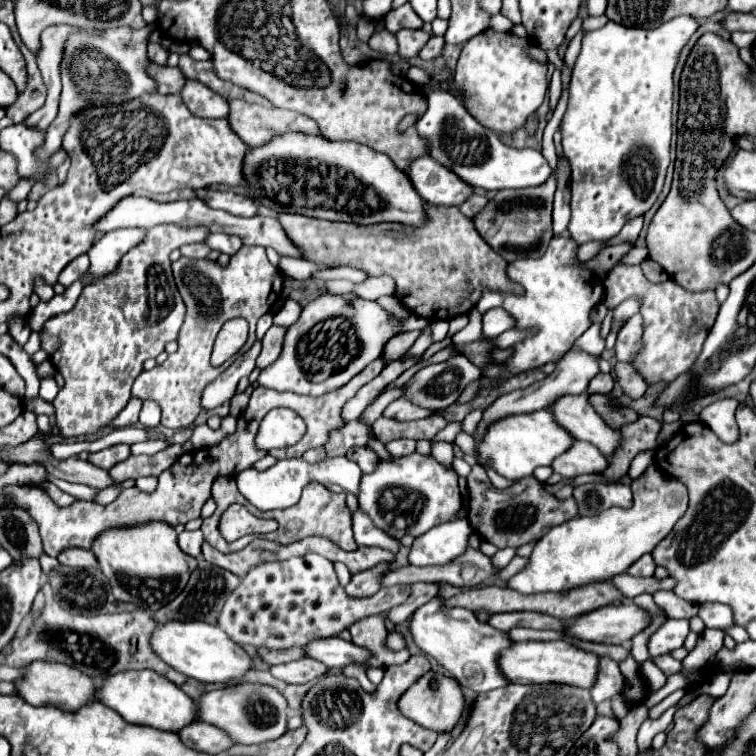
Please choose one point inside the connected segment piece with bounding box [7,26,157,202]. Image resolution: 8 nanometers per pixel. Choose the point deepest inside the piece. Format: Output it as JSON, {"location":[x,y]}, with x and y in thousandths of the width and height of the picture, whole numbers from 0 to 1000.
{"location":[143,90]}

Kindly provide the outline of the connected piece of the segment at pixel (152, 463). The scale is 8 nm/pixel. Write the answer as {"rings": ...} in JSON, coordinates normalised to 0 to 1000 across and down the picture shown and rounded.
{"rings":[[[229,587],[202,603],[171,603],[168,608],[147,619],[144,627],[152,630],[152,635],[157,638],[165,638],[168,632],[181,635],[187,630],[210,630],[216,622],[226,619],[239,601],[242,601],[239,587]]]}

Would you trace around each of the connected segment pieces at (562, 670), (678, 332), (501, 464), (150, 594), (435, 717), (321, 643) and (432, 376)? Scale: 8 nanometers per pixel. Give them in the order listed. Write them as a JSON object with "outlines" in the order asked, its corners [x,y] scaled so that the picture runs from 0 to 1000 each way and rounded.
{"outlines":[[[[694,847],[681,849],[660,865],[660,886],[679,905],[761,905],[766,910],[782,910],[787,902],[787,889],[792,870],[782,862],[755,854],[753,849],[718,849],[718,847]]],[[[824,352],[821,357],[827,360],[840,360],[837,365],[832,365],[832,370],[840,370],[837,376],[827,376],[821,381],[821,376],[816,378],[819,384],[819,394],[832,394],[837,389],[851,394],[851,405],[848,405],[848,418],[851,418],[851,429],[853,429],[853,442],[851,442],[851,463],[845,466],[843,476],[837,479],[837,484],[848,492],[848,497],[853,500],[853,505],[861,508],[885,508],[888,503],[893,503],[901,492],[911,489],[914,481],[919,479],[919,474],[925,471],[930,452],[938,442],[938,434],[946,426],[951,402],[946,394],[946,386],[909,386],[906,381],[901,381],[893,370],[880,370],[874,376],[864,376],[858,373],[853,365],[843,362],[848,360],[848,354],[837,354],[835,352]]],[[[708,542],[700,548],[679,548],[652,558],[642,577],[631,585],[628,598],[636,616],[649,616],[657,627],[668,630],[671,635],[687,635],[702,630],[710,616],[726,616],[729,608],[742,603],[758,579],[753,571],[739,566],[726,542]]],[[[213,688],[144,698],[123,714],[120,728],[149,778],[149,788],[200,810],[224,799],[245,778],[253,757],[261,751],[261,741],[237,725],[231,698]]],[[[573,889],[560,894],[554,902],[549,902],[528,926],[528,939],[538,950],[544,950],[546,955],[552,955],[562,963],[570,963],[581,971],[599,966],[599,960],[604,958],[604,952],[612,944],[612,937],[615,937],[615,926],[612,926],[612,918],[610,918],[604,899],[589,897],[589,894],[581,894]]],[[[440,841],[440,844],[411,847],[403,854],[403,868],[430,878],[433,884],[454,884],[467,876],[483,876],[488,870],[488,862],[470,854],[467,849]]],[[[597,471],[589,479],[567,481],[554,489],[536,516],[538,529],[570,542],[597,537],[618,508],[636,500],[636,489],[628,487],[615,471]]]]}

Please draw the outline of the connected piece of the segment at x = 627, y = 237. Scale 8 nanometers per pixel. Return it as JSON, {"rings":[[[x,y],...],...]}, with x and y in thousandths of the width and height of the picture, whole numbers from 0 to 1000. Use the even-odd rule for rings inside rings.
{"rings":[[[851,286],[832,291],[832,294],[824,299],[824,304],[821,304],[813,315],[808,315],[800,325],[813,325],[813,323],[821,323],[821,320],[840,323],[840,320],[843,320],[843,312],[845,312],[845,307],[848,307],[848,299],[851,299]]]}

